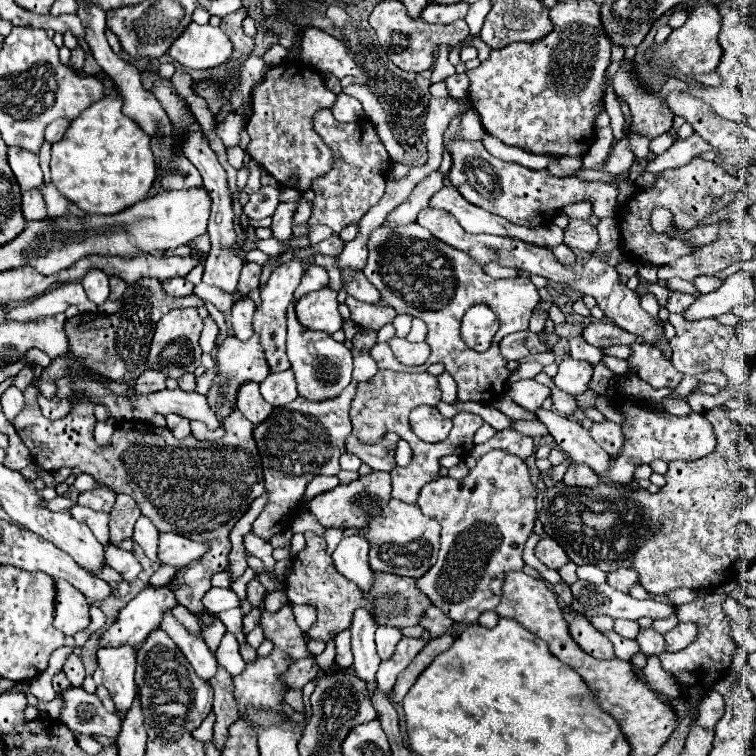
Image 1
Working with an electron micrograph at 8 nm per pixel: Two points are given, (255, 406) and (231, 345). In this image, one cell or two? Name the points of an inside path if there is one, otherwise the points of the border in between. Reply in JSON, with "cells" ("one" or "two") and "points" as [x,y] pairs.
{"cells":"two","points":[[236,409],[237,394],[239,388],[243,384],[246,384],[247,382],[260,383]]}

